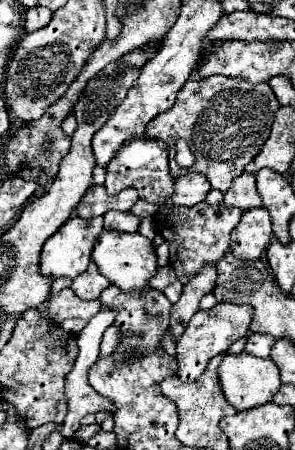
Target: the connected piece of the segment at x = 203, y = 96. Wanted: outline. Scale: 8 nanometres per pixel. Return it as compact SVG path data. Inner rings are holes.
M213 75L199 81L187 81L185 87L177 93L175 105L159 113L147 125L147 137L165 141L169 147L169 169L177 179L187 171L175 163L175 141L185 139L195 155L193 167L189 171L201 173L207 177L213 189L227 193L233 179L243 173L243 167L261 151L265 145L273 115L279 109L275 93L269 83L253 85L245 79L233 79L225 75Z

